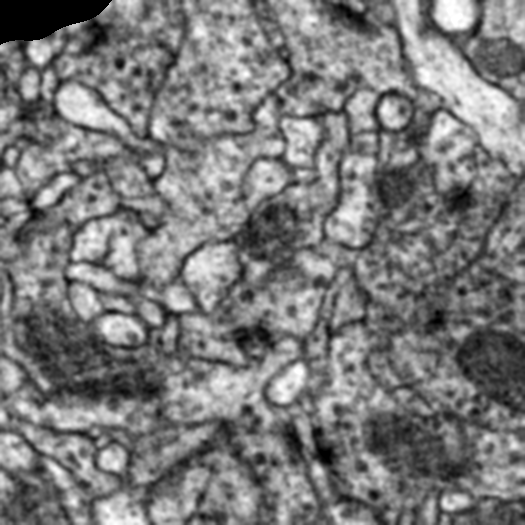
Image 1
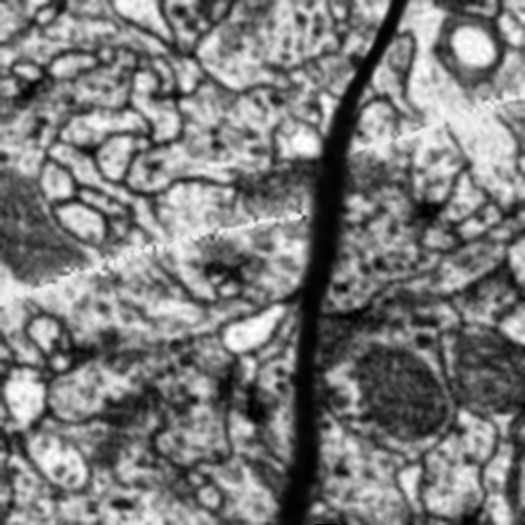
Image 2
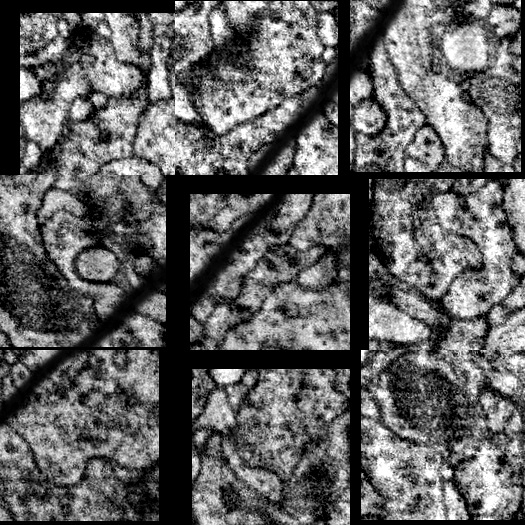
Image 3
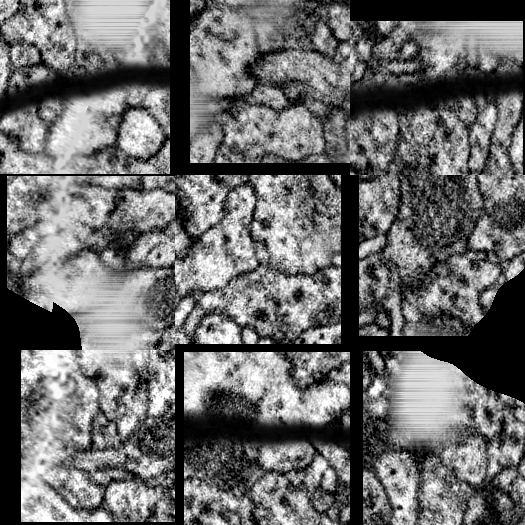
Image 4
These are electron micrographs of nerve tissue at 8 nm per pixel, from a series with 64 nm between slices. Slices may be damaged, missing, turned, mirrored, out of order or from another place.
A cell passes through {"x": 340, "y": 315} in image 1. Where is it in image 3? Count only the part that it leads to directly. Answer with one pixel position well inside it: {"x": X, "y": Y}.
{"x": 326, "y": 270}

